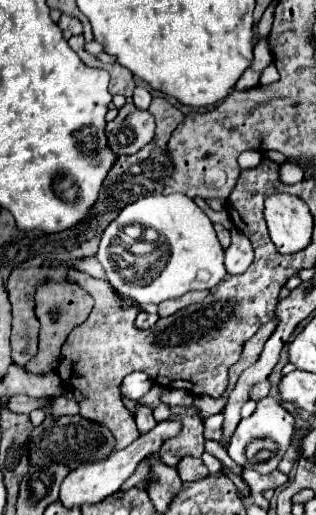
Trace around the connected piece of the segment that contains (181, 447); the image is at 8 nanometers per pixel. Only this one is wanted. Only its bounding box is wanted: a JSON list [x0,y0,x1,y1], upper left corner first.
[159,416,203,466]

